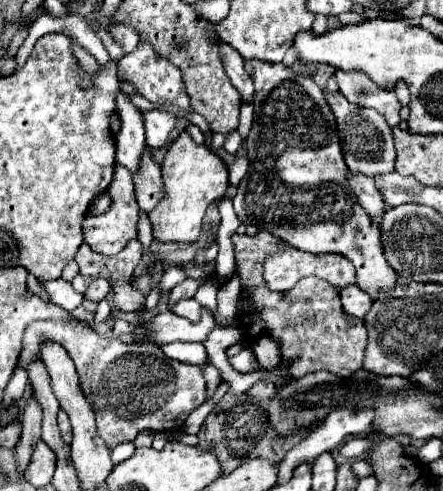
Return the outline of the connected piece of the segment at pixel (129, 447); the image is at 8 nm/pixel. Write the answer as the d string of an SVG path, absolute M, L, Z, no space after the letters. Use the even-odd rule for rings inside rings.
M126 441L126 443L116 445L116 447L110 451L110 457L112 457L112 461L114 461L114 463L126 461L128 457L132 457L134 449L136 449L136 447L134 447L134 441Z

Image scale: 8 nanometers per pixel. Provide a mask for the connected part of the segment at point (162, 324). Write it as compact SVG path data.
M207 307L202 309L200 323L192 323L188 319L182 319L174 313L158 313L152 321L146 323L146 327L140 327L134 331L136 339L150 337L158 343L172 343L172 341L206 341L208 333L214 327L214 317L212 311Z

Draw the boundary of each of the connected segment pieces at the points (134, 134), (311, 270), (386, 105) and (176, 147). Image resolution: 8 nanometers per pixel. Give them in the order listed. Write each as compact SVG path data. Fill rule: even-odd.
M118 95L116 103L122 119L122 129L116 135L116 163L124 165L132 175L138 173L144 151L144 127L138 109L126 101L126 95Z
M286 247L286 251L282 255L272 255L266 259L266 284L271 291L283 292L288 291L302 279L309 275L316 275L328 283L332 283L334 287L342 289L346 285L356 283L356 271L354 265L350 263L350 259L346 259L344 255L336 255L336 253L326 253L326 255L314 255L314 253L304 253L298 251L294 247Z
M336 71L336 79L338 79L338 87L340 93L350 101L356 103L360 107L372 107L376 109L390 127L400 123L400 101L396 97L394 89L382 89L378 87L374 81L370 81L370 77L362 75L362 73L344 73L344 71Z
M182 131L182 135L178 135L178 139L170 145L166 163L162 163L162 179L166 183L166 195L162 203L148 213L154 227L154 237L158 241L194 243L200 235L206 207L212 201L222 199L226 193L228 167L214 151L210 151L206 145L194 143L194 139Z

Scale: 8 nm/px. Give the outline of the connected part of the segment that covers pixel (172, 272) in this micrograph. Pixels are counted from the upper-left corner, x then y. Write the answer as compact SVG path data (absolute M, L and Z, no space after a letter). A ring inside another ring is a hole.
M171 267L167 269L163 273L160 281L160 290L162 290L161 293L173 289L177 284L179 284L186 278L187 276L185 272L179 267Z

